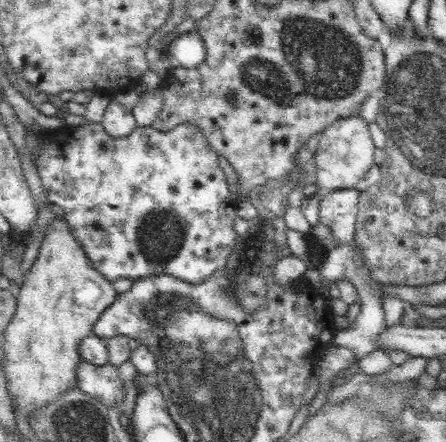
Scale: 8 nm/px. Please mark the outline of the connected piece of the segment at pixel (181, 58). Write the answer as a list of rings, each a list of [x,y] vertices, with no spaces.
[[[197,28],[179,34],[169,44],[169,57],[174,67],[193,68],[199,66],[207,56],[205,41]]]

